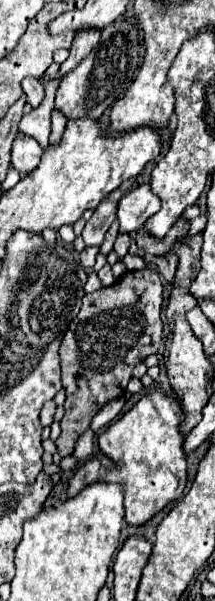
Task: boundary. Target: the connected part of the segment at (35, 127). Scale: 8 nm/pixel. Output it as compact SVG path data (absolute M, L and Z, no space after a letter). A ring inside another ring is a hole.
M50 80L46 86L46 96L44 96L42 104L38 108L34 108L30 114L26 114L18 124L20 132L34 136L44 151L49 146L50 116L54 110L54 96L56 96L58 84L60 84L58 80Z

